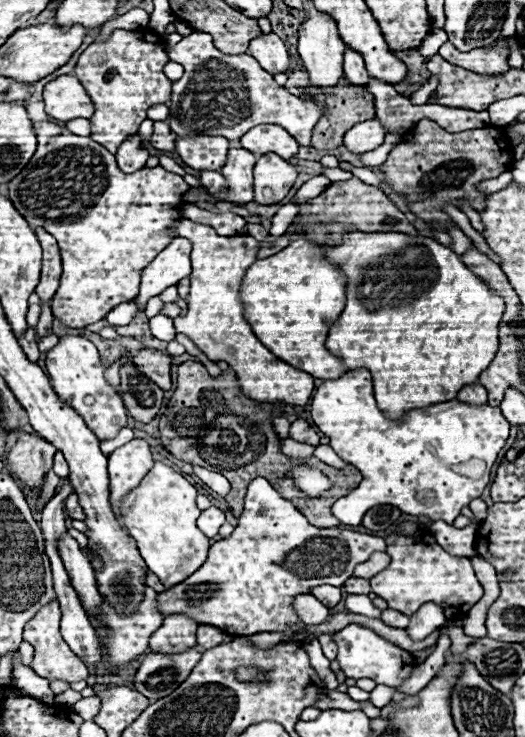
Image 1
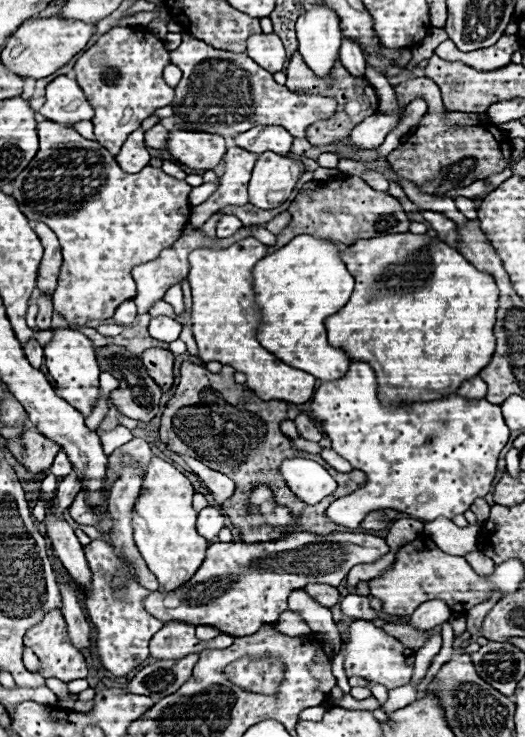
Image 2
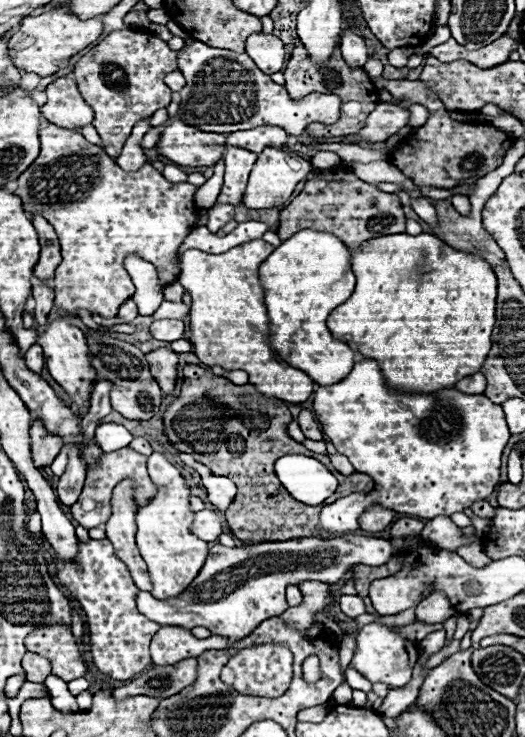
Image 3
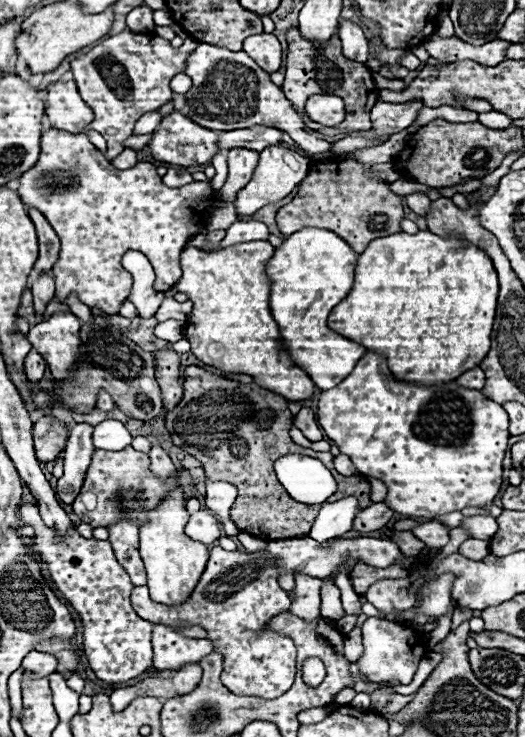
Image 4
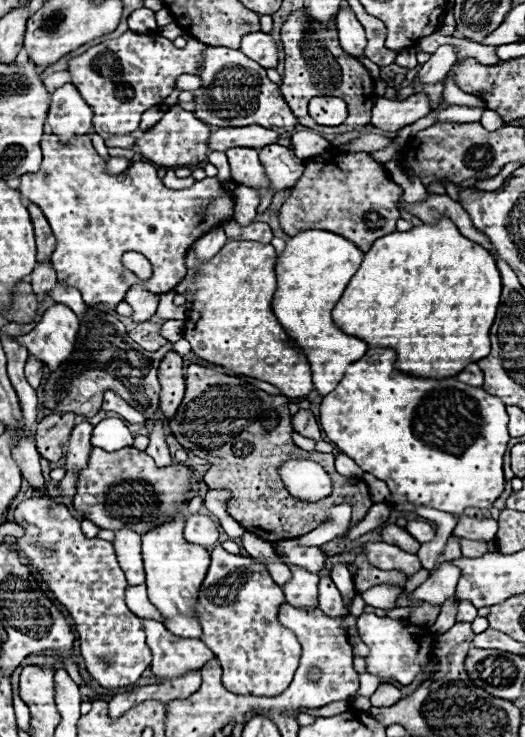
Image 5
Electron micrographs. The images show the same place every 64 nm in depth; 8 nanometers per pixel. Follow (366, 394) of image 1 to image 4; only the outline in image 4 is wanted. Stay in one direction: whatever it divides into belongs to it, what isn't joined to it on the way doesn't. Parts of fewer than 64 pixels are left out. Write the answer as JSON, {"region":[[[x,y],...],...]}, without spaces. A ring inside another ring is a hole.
{"region":[[[366,352],[358,364],[354,366],[354,370],[334,388],[320,392],[320,400],[318,400],[318,422],[324,428],[326,436],[334,442],[334,446],[340,448],[342,454],[350,456],[350,460],[354,462],[354,466],[358,468],[358,472],[364,472],[366,476],[374,476],[378,480],[382,480],[388,486],[388,496],[386,496],[386,504],[398,512],[398,514],[406,514],[406,516],[424,516],[424,518],[432,518],[434,514],[448,514],[454,510],[462,510],[466,506],[490,506],[494,496],[500,492],[502,486],[502,458],[506,452],[506,444],[508,444],[508,416],[506,410],[501,404],[486,398],[480,390],[470,390],[470,388],[462,388],[456,382],[446,382],[446,384],[434,384],[434,386],[418,386],[418,384],[410,384],[404,380],[396,380],[388,368],[388,360],[382,354],[376,352]],[[354,496],[332,504],[324,504],[308,536],[316,542],[326,542],[350,532],[356,510],[358,510],[358,502]]]}

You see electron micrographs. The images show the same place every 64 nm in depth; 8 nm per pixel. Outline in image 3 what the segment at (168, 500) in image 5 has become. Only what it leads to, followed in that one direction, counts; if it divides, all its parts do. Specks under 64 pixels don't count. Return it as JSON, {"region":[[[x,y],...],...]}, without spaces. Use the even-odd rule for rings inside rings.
{"region":[[[122,448],[122,450],[116,450],[116,452],[104,452],[104,454],[98,458],[98,462],[92,464],[92,486],[90,486],[90,484],[84,486],[78,502],[70,508],[74,520],[78,520],[78,524],[84,526],[84,528],[96,528],[96,526],[100,526],[100,524],[106,524],[108,516],[112,514],[112,502],[110,502],[110,500],[112,500],[112,490],[114,490],[114,486],[116,486],[118,482],[122,482],[122,480],[126,480],[126,478],[134,482],[134,502],[136,502],[136,508],[146,506],[146,504],[150,502],[150,498],[156,496],[158,486],[150,480],[148,472],[146,472],[146,456],[134,452],[132,448]],[[86,496],[92,496],[92,498],[98,502],[98,504],[96,504],[96,510],[92,510],[92,512],[84,512],[84,510],[82,510],[82,498],[86,498]]]}

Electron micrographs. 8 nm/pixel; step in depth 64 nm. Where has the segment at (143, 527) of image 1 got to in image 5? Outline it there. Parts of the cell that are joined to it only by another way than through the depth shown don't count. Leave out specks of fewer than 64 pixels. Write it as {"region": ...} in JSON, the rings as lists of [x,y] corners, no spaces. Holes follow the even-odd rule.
{"region":[[[160,416],[154,418],[154,426],[150,432],[150,444],[146,448],[146,454],[154,458],[156,466],[170,466],[172,464],[172,454],[166,444],[166,434],[164,434],[164,426],[162,426]],[[178,514],[172,522],[166,522],[142,536],[142,556],[146,566],[146,586],[150,602],[162,614],[162,624],[180,638],[200,638],[202,628],[196,614],[198,592],[210,566],[210,554],[206,548],[188,544],[184,540],[186,516]]]}

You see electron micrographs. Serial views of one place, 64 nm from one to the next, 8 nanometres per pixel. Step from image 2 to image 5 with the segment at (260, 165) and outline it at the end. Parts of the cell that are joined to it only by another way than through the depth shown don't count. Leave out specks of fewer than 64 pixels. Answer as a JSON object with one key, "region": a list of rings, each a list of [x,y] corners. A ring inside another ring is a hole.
{"region":[[[268,144],[260,150],[260,162],[264,164],[264,170],[268,178],[272,180],[272,190],[282,192],[290,188],[304,170],[304,160],[296,158],[294,152],[280,144]],[[238,186],[234,190],[234,198],[236,198],[236,214],[234,214],[234,220],[240,224],[240,226],[248,226],[254,222],[256,218],[256,208],[258,208],[258,198],[260,194],[254,192],[252,188],[248,186]]]}

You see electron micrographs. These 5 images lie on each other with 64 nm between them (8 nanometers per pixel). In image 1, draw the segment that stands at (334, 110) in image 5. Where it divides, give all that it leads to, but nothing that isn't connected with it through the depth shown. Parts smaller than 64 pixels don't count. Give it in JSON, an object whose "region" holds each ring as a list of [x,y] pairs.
{"region":[[[192,32],[190,36],[184,36],[176,46],[168,48],[168,56],[172,62],[178,62],[184,66],[184,76],[172,84],[172,98],[168,102],[170,108],[170,128],[172,132],[180,136],[226,136],[234,146],[238,144],[240,136],[244,136],[254,124],[278,124],[290,132],[298,140],[298,144],[308,146],[310,144],[310,132],[316,126],[316,120],[324,116],[324,106],[320,106],[314,98],[306,100],[300,96],[290,94],[284,86],[278,86],[274,78],[260,68],[260,64],[248,56],[248,54],[224,54],[220,52],[208,34]]]}

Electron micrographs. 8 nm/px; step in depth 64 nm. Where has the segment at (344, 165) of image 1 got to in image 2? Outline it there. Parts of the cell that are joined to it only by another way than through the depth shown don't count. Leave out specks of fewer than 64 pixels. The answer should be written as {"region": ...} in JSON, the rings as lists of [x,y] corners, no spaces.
{"region":[[[368,171],[360,177],[377,191],[387,192],[389,188],[389,182],[376,172]]]}

